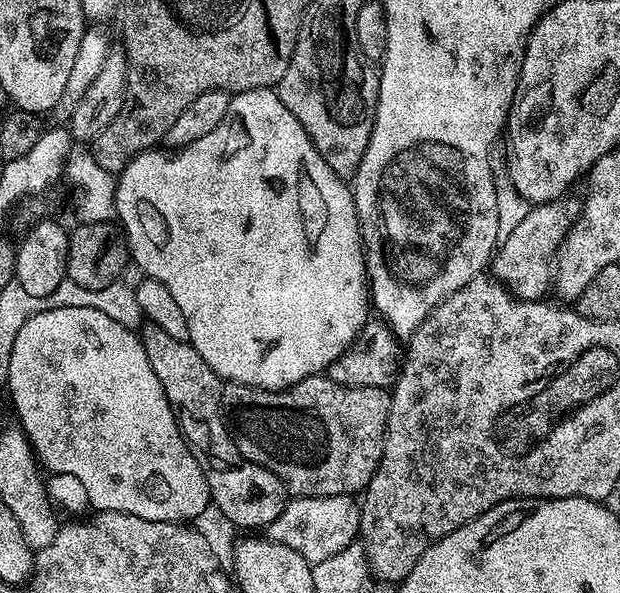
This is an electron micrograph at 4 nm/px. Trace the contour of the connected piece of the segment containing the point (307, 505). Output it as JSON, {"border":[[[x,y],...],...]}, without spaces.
{"border":[[[351,496],[292,497],[285,504],[282,515],[278,515],[278,519],[274,519],[274,523],[266,526],[266,537],[270,541],[276,541],[278,544],[285,544],[286,547],[293,548],[294,551],[298,551],[298,554],[304,556],[307,561],[315,563],[329,559],[332,555],[337,555],[343,548],[355,542],[359,531],[360,506]]]}

